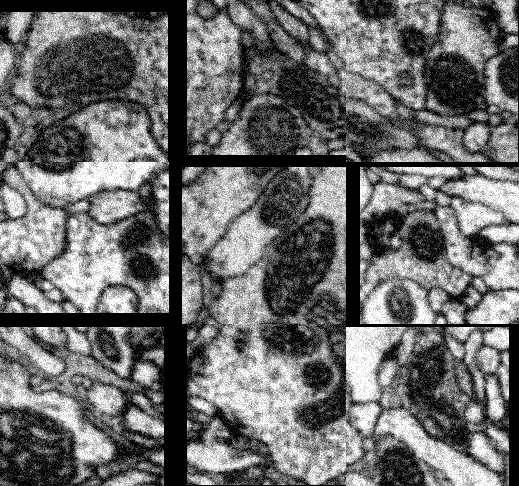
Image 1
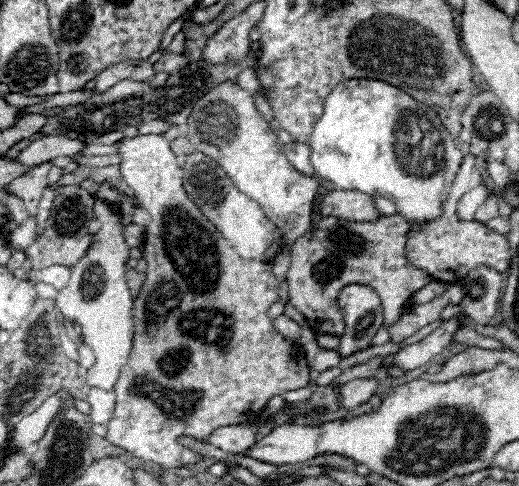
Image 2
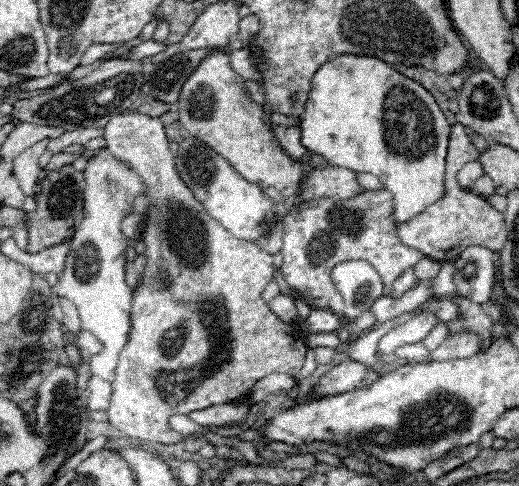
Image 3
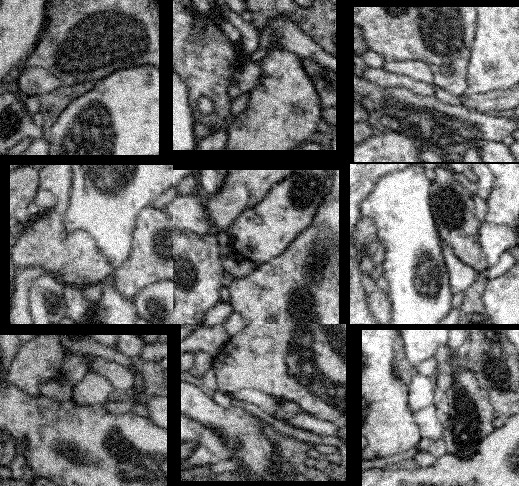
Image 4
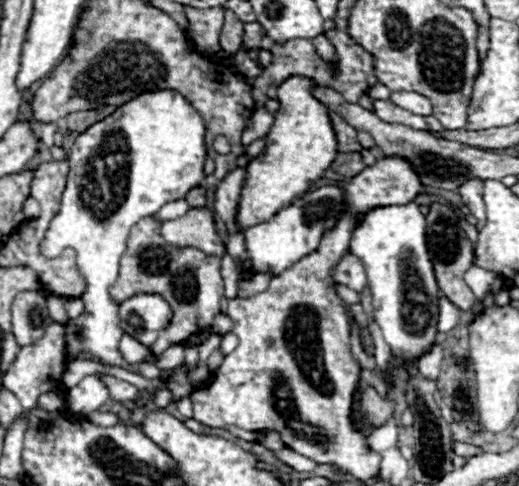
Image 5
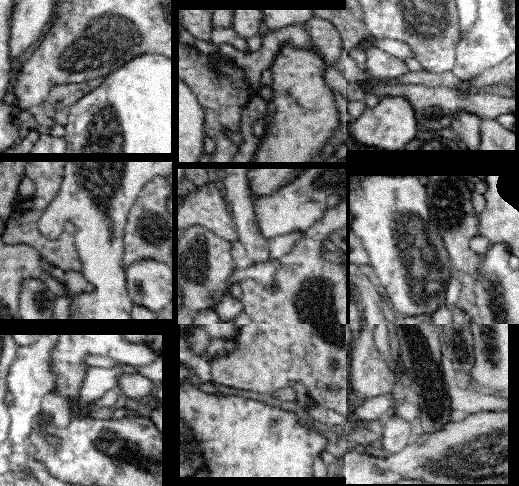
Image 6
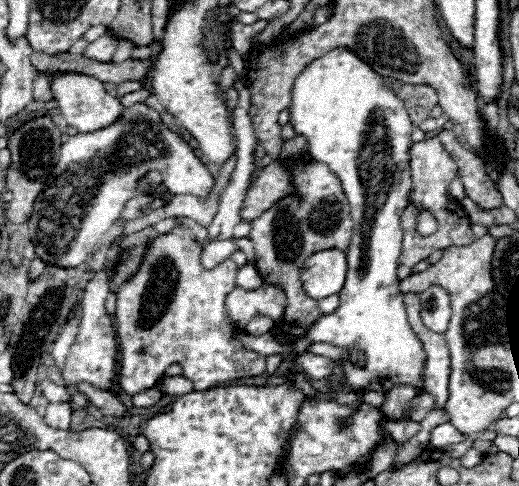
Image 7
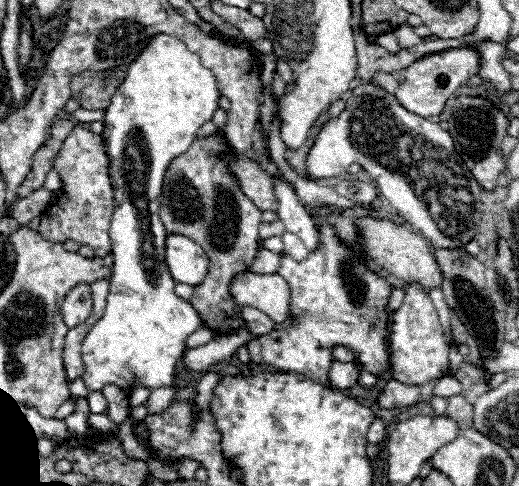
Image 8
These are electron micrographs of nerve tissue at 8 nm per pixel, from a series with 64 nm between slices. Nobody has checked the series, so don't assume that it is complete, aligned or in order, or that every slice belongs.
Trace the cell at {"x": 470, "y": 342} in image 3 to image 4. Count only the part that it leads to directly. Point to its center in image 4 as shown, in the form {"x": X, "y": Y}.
{"x": 60, "y": 389}

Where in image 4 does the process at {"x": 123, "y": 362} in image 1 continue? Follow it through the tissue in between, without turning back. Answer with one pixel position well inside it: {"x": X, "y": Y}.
{"x": 160, "y": 304}

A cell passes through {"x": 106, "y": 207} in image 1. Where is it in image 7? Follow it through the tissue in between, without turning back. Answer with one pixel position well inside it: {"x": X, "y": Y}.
{"x": 273, "y": 183}

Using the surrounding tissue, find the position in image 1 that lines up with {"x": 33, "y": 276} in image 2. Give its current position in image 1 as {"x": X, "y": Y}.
{"x": 459, "y": 297}

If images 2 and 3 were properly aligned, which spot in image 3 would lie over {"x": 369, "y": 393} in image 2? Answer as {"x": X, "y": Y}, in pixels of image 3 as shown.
{"x": 365, "y": 371}

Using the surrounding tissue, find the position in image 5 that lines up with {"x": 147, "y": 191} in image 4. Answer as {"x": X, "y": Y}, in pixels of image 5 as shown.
{"x": 138, "y": 210}

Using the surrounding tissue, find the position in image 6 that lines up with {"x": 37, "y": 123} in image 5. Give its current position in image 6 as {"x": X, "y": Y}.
{"x": 28, "y": 100}

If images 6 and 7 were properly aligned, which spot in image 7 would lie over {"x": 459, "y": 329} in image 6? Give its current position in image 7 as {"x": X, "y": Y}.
{"x": 1, "y": 300}

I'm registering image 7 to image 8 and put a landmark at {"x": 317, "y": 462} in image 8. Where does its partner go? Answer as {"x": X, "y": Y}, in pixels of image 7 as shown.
{"x": 198, "y": 473}

